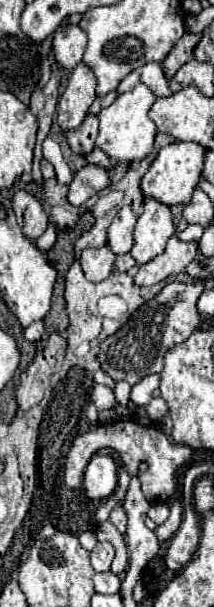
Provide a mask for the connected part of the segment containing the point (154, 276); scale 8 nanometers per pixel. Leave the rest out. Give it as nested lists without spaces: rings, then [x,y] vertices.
[[[170,237],[162,255],[138,267],[138,273],[134,275],[134,283],[140,287],[148,287],[168,279],[170,275],[182,273],[186,265],[196,257],[196,249],[198,249],[196,243],[184,243],[178,241],[176,237]]]

